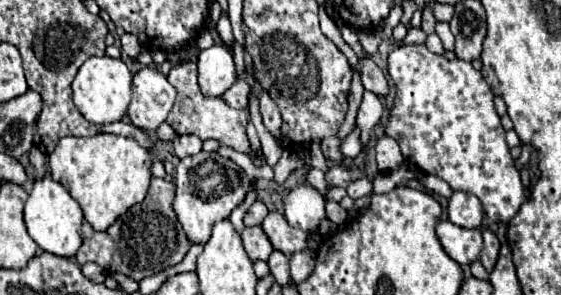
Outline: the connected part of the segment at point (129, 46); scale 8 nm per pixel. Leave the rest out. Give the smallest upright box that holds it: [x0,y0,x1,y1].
[121,33,143,59]

